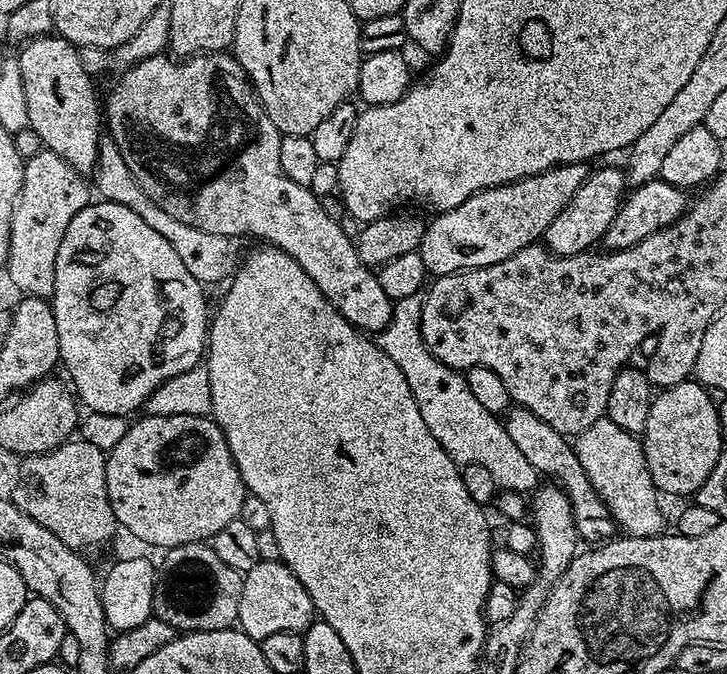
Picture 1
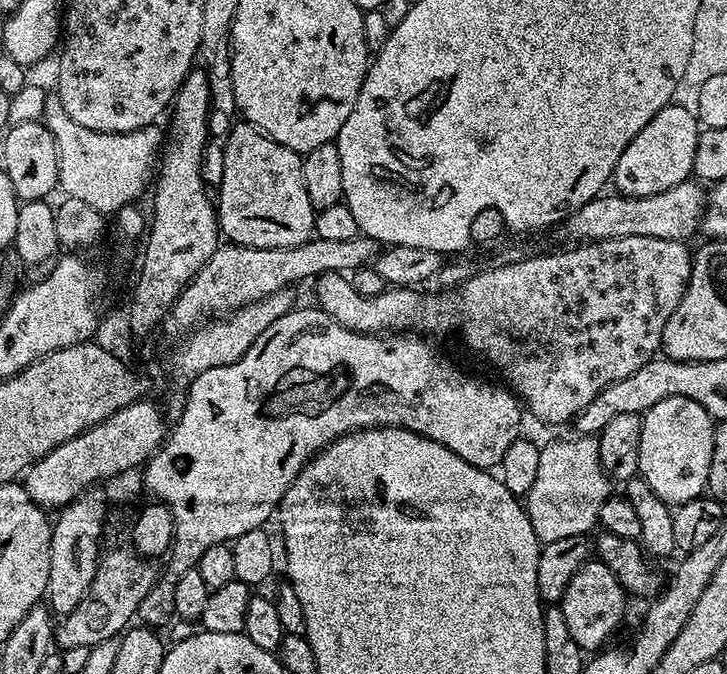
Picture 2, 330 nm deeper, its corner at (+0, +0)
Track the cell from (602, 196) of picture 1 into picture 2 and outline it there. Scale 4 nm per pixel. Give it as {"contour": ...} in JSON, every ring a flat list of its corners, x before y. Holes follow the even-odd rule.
{"contour":[[672,103,658,110,658,114,638,130,626,150,622,150,622,158,618,158,616,169,612,171,611,183,616,184,615,191,621,196,662,194,662,190,670,190,670,186,678,186,678,182,689,179,701,131,702,125,694,113]]}

